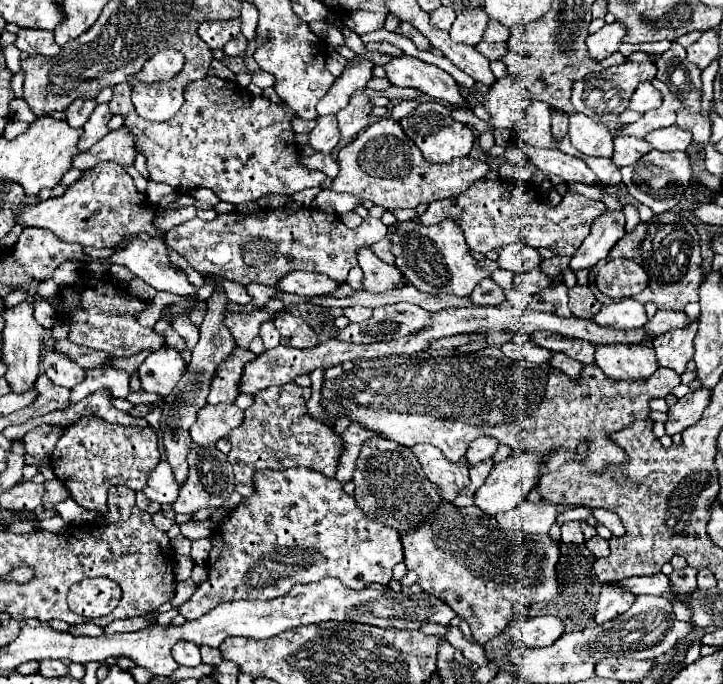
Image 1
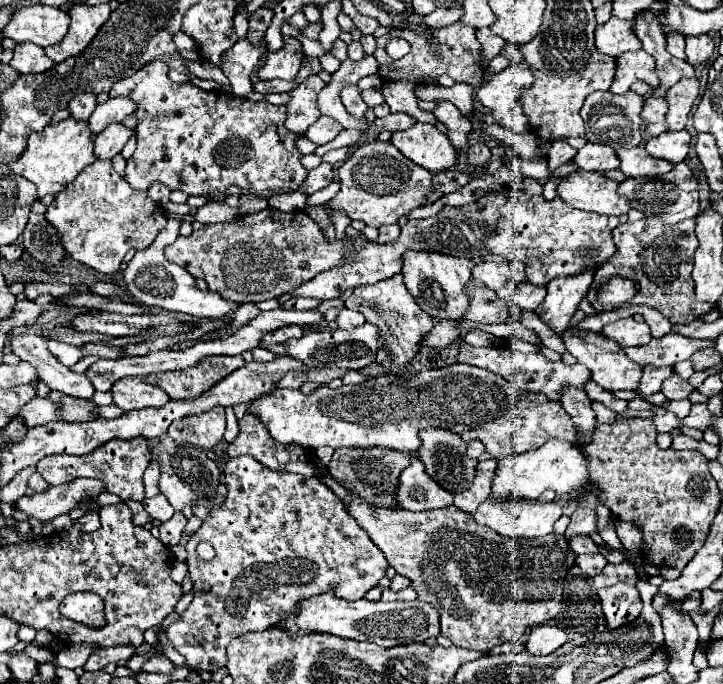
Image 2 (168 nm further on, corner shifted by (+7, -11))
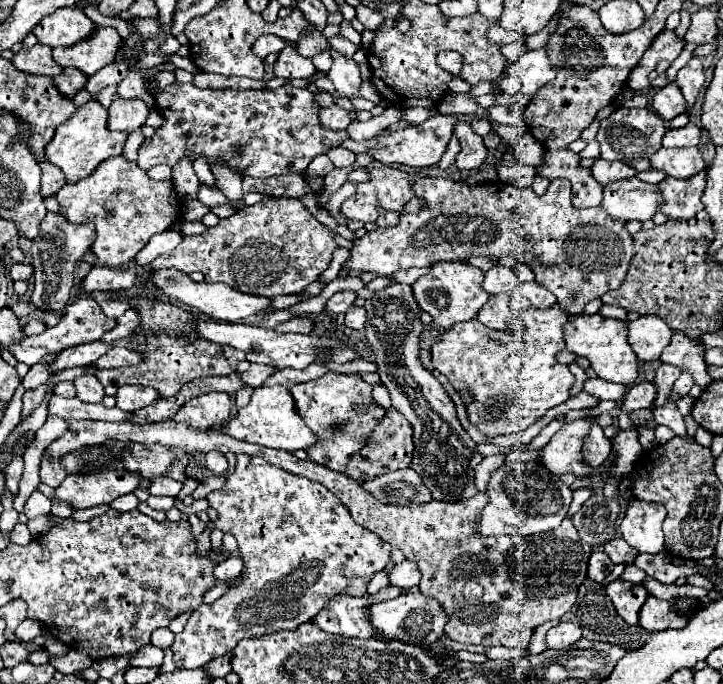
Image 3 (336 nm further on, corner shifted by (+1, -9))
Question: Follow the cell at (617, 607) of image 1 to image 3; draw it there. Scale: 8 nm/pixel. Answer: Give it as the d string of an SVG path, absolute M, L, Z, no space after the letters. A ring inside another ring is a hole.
M611 581L605 587L609 599L613 601L617 613L629 623L629 625L637 625L639 619L639 609L643 607L643 601L649 597L647 589L637 585L637 583L627 583L627 581Z

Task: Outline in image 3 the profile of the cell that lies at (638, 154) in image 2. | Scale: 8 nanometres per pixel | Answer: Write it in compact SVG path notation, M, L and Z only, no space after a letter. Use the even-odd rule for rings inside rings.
M685 147L685 149L659 149L655 157L651 157L653 169L665 171L669 177L675 179L689 179L705 169L703 155L699 147Z

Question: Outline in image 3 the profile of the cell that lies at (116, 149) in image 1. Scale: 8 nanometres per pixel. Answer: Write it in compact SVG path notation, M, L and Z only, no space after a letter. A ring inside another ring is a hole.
M115 95L109 111L111 111L109 113L109 129L127 131L127 133L141 127L149 115L149 109L143 99L125 101L119 95Z

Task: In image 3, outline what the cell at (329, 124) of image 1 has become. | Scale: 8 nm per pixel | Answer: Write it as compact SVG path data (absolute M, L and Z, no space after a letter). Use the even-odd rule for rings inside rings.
M331 103L329 107L319 109L319 121L321 121L321 125L325 125L329 129L339 131L339 129L347 129L347 125L351 123L351 117L349 117L349 113L345 109Z

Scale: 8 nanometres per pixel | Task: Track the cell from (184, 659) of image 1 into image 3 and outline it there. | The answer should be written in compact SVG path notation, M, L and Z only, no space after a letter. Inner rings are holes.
M145 645L143 649L139 649L133 657L131 657L131 667L155 667L163 663L163 649L153 647L153 645Z

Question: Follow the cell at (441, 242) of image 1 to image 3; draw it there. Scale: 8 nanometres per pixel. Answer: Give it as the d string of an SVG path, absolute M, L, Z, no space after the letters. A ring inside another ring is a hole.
M453 261L453 263L433 265L431 271L421 279L417 279L411 287L413 287L413 297L417 305L433 317L433 323L443 329L451 329L459 321L475 319L479 309L487 303L489 295L483 291L481 281L483 281L481 269Z

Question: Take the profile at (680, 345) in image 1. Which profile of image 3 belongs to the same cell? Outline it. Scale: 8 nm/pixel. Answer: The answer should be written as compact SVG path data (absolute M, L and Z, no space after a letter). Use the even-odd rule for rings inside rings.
M643 381L643 383L633 385L625 393L625 399L621 403L621 411L633 413L639 409L653 409L653 403L655 403L655 387L653 387L653 383Z

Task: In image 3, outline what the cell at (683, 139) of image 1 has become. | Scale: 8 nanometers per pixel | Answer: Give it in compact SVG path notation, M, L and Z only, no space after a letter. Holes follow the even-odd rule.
M687 123L681 129L669 129L663 135L663 147L695 147L699 145L701 129L695 123Z

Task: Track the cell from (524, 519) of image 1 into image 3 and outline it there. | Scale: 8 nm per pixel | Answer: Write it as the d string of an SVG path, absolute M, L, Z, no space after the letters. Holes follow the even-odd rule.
M505 461L499 469L491 473L487 483L487 505L481 511L479 533L489 535L535 535L541 531L551 531L561 525L567 517L571 503L571 487L567 487L561 477L555 477L545 465L533 461Z

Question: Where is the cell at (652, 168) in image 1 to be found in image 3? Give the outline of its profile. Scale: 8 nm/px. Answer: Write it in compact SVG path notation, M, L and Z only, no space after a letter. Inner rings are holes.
M705 171L697 173L691 179L673 179L667 177L659 183L659 189L665 199L665 207L661 209L671 219L687 219L703 209L701 195L705 191Z

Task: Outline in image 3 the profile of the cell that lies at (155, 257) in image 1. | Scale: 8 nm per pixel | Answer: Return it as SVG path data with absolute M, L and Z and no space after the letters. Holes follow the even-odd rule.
M161 269L161 271L155 271L155 287L167 295L167 297L173 297L173 299L179 299L183 301L185 305L197 309L199 313L205 313L213 319L219 319L219 321L239 321L239 319L245 319L249 315L255 315L259 311L267 311L271 307L271 297L259 297L259 295L249 295L249 293L241 293L237 289L231 289L229 285L223 285L223 283L195 283L189 279L189 275L183 275L179 273L177 269Z

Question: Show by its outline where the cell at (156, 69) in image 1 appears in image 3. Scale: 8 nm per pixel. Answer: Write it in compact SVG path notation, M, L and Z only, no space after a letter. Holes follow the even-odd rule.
M193 83L169 85L155 95L165 125L139 147L137 165L151 169L159 163L175 165L183 155L205 155L207 161L221 159L231 169L251 177L275 177L305 171L315 155L327 153L349 139L347 131L331 131L319 123L317 103L309 89L199 89Z

